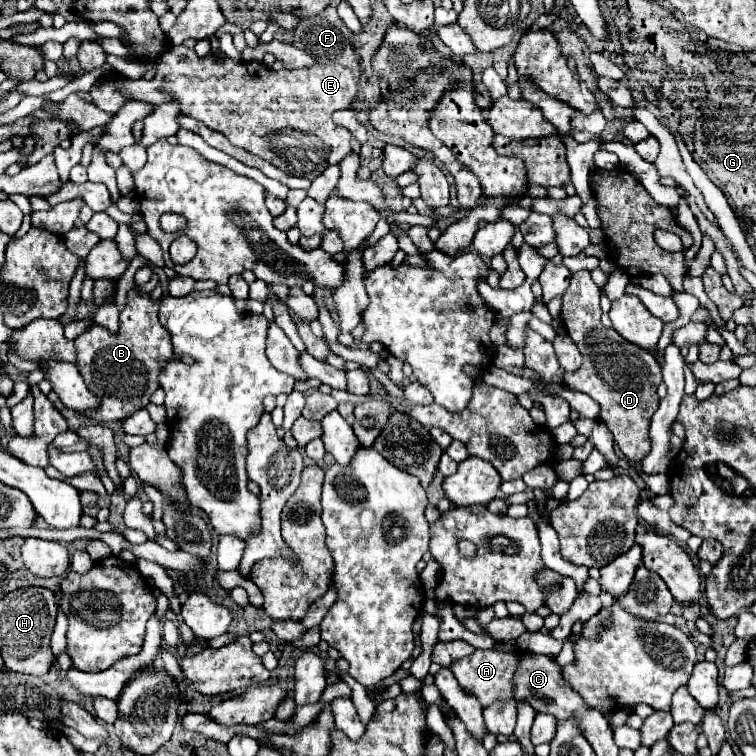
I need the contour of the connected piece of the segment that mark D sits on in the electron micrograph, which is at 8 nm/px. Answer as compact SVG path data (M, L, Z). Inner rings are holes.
M588 271L572 273L570 287L562 301L562 323L584 357L578 371L564 373L564 383L576 391L588 393L600 405L598 419L608 425L624 457L632 463L640 463L652 449L650 419L660 403L656 387L662 383L662 369L650 351L626 341L614 329L602 327L600 287L592 281Z

